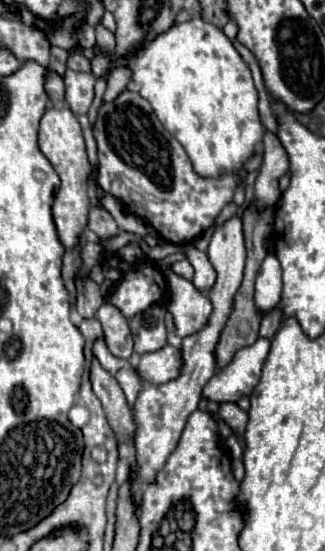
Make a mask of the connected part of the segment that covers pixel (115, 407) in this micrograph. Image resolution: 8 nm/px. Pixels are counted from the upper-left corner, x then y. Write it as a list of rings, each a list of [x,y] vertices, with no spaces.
[[[92,359],[90,365],[90,383],[92,383],[92,391],[96,393],[96,397],[102,401],[106,417],[110,427],[114,429],[118,441],[124,435],[134,435],[134,419],[130,415],[130,409],[126,405],[126,397],[122,393],[122,389],[118,387],[116,379],[102,369],[102,365],[98,363],[98,359]]]

